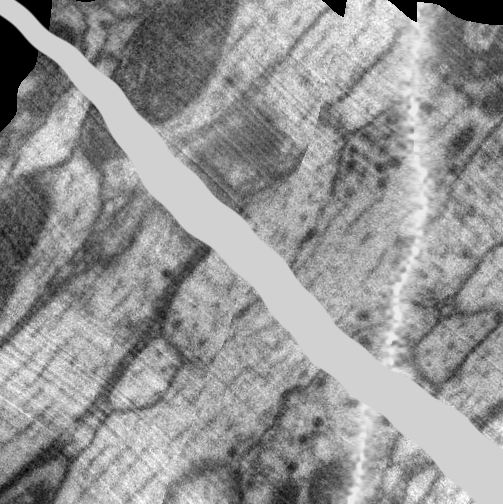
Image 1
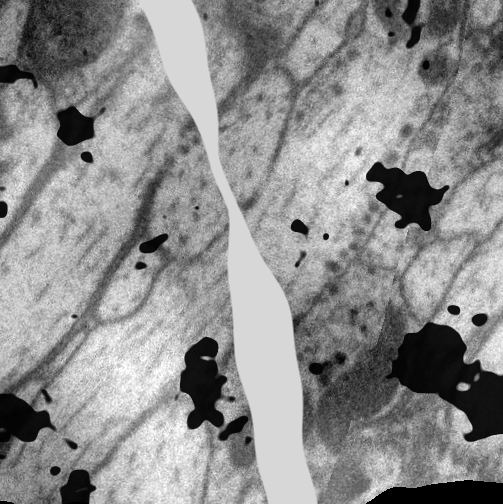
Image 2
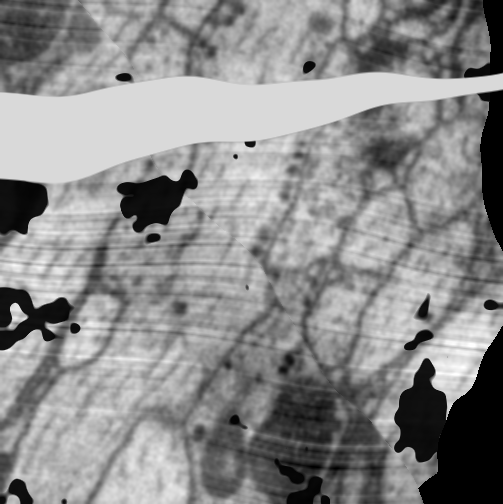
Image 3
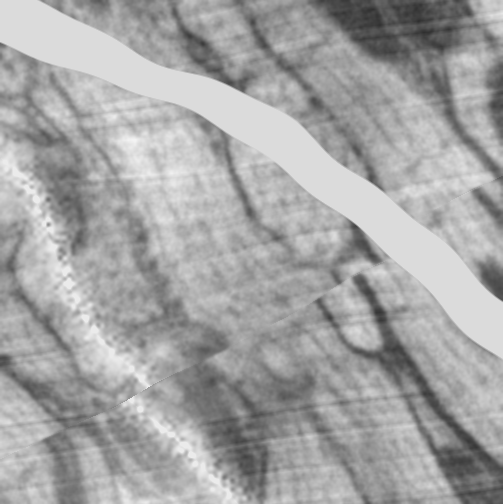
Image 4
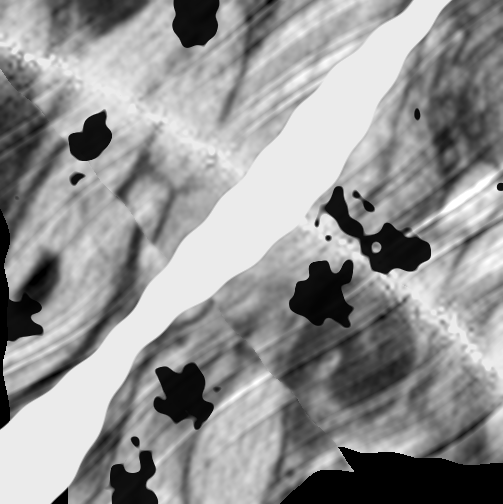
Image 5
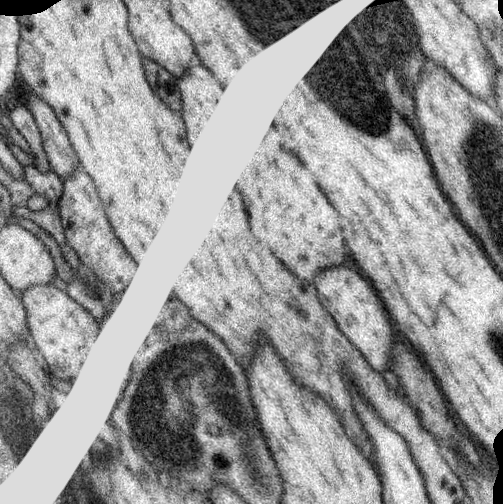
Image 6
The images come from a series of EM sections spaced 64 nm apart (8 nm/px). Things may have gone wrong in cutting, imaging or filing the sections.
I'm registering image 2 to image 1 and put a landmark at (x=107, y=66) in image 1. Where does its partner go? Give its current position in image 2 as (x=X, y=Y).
(x=19, y=14)

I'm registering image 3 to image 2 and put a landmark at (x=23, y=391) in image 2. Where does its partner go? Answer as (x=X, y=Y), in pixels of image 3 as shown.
(x=0, y=439)

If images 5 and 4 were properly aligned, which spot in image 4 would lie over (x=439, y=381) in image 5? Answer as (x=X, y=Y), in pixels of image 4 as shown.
(x=88, y=442)

